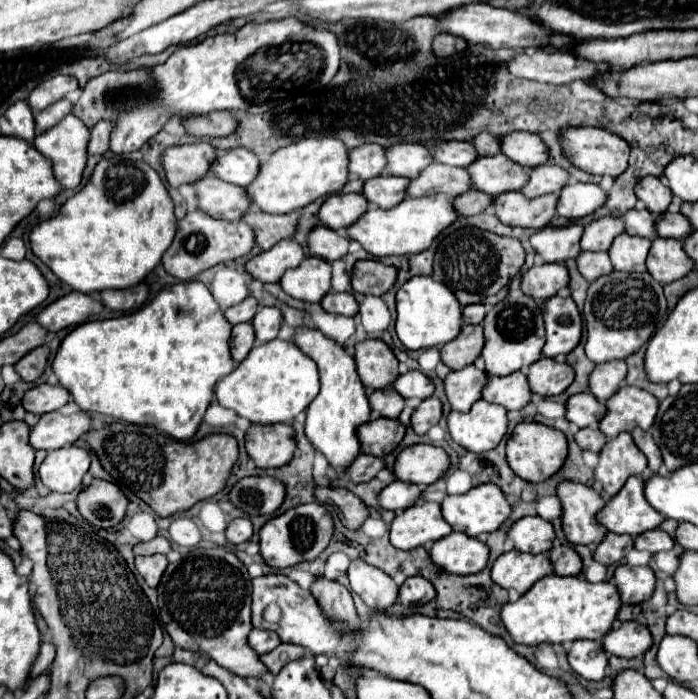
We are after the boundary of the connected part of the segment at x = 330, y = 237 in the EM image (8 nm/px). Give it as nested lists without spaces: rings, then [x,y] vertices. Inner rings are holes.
[[[317,226],[309,234],[309,252],[311,256],[323,258],[327,262],[335,262],[347,254],[349,242],[351,240],[341,236],[339,232],[325,226]]]

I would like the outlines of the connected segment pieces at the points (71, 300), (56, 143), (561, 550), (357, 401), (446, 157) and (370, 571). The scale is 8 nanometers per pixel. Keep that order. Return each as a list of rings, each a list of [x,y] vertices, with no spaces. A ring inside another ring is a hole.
[[[69,292],[67,296],[45,306],[39,312],[37,322],[49,332],[59,332],[63,328],[79,326],[87,322],[91,314],[97,316],[101,310],[103,310],[101,300],[91,298],[89,294],[83,294],[83,292]]]
[[[69,114],[49,132],[35,138],[35,148],[53,162],[53,172],[63,188],[77,188],[87,166],[87,144],[91,128]]]
[[[557,544],[557,546],[553,546],[549,556],[551,556],[557,576],[579,576],[583,570],[581,556],[571,546]]]
[[[305,328],[293,340],[317,364],[321,378],[321,392],[307,408],[305,436],[311,446],[327,458],[335,472],[345,472],[361,454],[357,428],[371,420],[371,406],[367,400],[367,392],[355,372],[355,360],[345,352],[343,346],[327,340],[319,330]]]
[[[445,142],[437,146],[435,150],[435,162],[449,164],[449,166],[469,166],[473,160],[477,160],[477,150],[471,142]]]
[[[357,558],[351,562],[347,574],[351,580],[351,590],[361,596],[371,612],[387,612],[397,602],[399,586],[383,570]]]

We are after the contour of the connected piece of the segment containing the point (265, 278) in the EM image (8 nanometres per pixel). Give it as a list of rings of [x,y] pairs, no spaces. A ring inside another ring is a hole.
[[[281,240],[271,250],[257,254],[247,262],[247,272],[261,282],[279,282],[287,268],[295,268],[305,258],[297,240]]]

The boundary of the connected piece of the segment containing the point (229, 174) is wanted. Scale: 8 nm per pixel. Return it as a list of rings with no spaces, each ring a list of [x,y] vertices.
[[[233,148],[213,162],[211,172],[225,182],[237,186],[249,186],[259,172],[259,158],[247,148]]]

